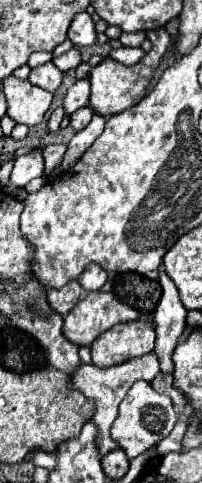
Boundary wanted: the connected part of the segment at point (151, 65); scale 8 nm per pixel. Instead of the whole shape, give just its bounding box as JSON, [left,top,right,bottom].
[89,29,171,117]

